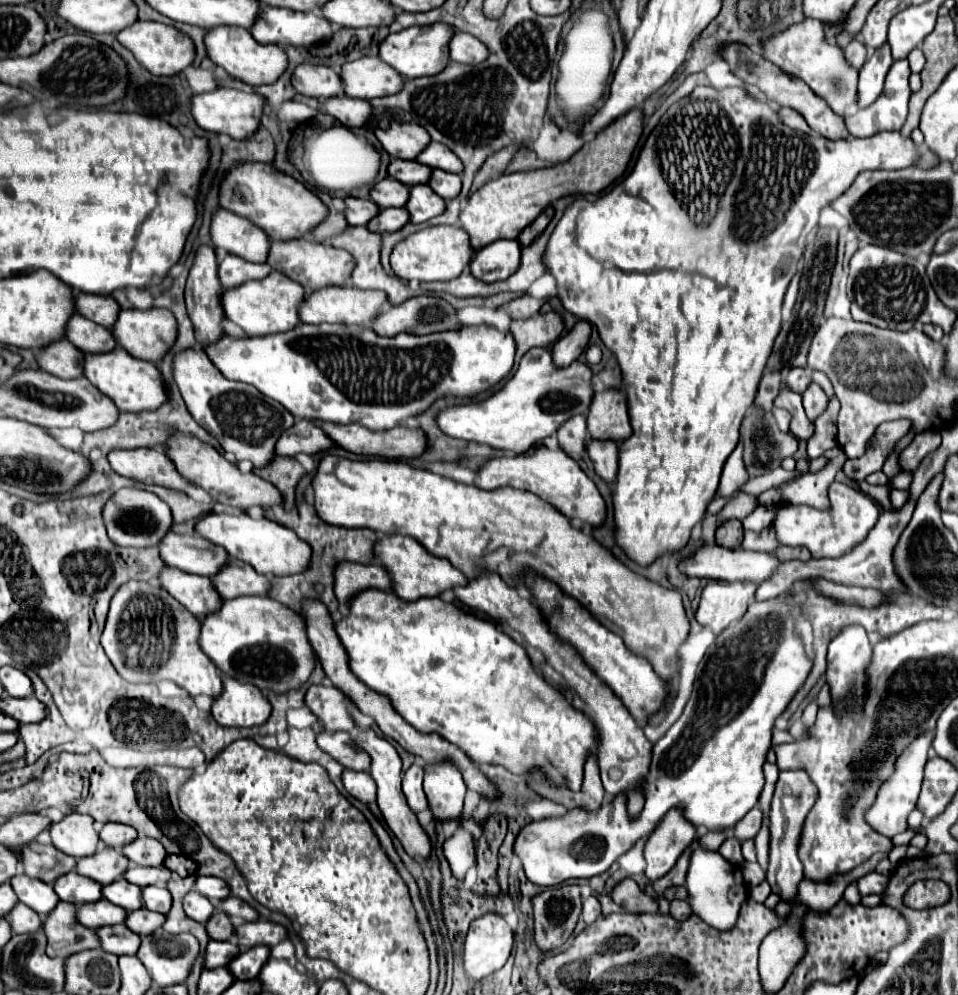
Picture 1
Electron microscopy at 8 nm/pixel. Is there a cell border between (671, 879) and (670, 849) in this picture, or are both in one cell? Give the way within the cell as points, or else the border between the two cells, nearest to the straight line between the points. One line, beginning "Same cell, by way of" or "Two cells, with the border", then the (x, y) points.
Two cells, with the border (652, 882), (669, 873), (679, 860), (679, 857), (688, 848), (691, 848)

